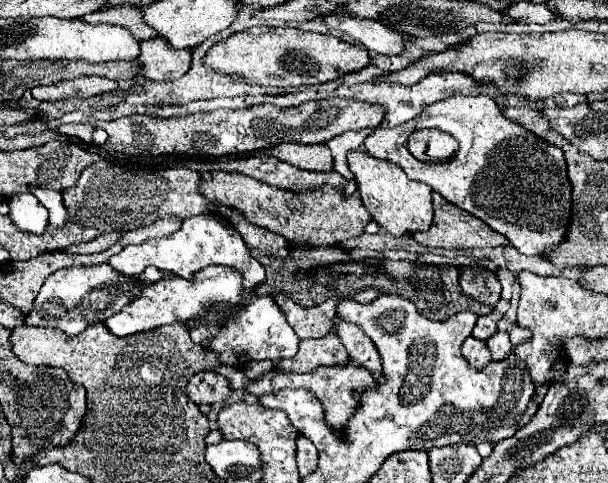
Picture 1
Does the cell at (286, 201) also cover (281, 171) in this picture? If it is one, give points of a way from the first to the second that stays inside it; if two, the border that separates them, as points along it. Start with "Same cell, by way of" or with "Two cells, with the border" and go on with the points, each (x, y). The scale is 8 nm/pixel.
Two cells, with the border (255, 178), (255, 180), (259, 180), (259, 182), (269, 184), (269, 186), (284, 188), (288, 191), (306, 192), (312, 190)

